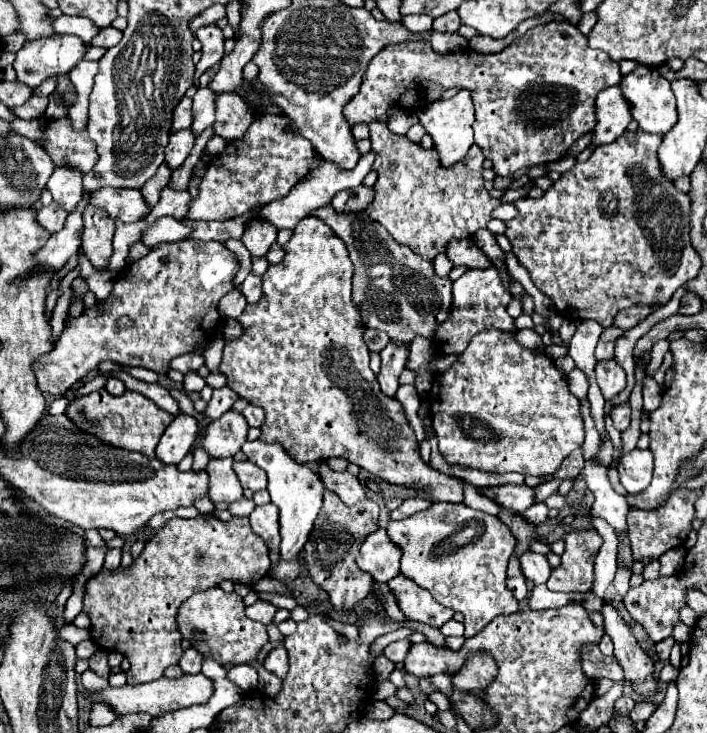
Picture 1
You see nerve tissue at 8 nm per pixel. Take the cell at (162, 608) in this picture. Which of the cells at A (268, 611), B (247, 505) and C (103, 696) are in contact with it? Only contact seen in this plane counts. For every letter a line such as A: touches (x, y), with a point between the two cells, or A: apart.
A: apart
B: touches (241, 516)
C: touches (145, 682)

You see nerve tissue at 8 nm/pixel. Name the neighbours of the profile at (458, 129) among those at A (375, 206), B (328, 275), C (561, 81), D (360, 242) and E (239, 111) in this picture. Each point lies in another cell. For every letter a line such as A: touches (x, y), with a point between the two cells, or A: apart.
A: touches (453, 164)
B: apart
C: touches (473, 112)
D: apart
E: apart

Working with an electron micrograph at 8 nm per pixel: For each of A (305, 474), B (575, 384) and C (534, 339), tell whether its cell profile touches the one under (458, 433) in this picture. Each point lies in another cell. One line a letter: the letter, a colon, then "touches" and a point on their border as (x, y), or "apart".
A: apart
B: touches (570, 389)
C: touches (524, 345)

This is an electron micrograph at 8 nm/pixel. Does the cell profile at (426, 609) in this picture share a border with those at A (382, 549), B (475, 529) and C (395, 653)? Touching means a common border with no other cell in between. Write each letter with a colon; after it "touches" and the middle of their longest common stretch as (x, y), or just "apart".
A: touches (392, 577)
B: touches (426, 590)
C: apart

